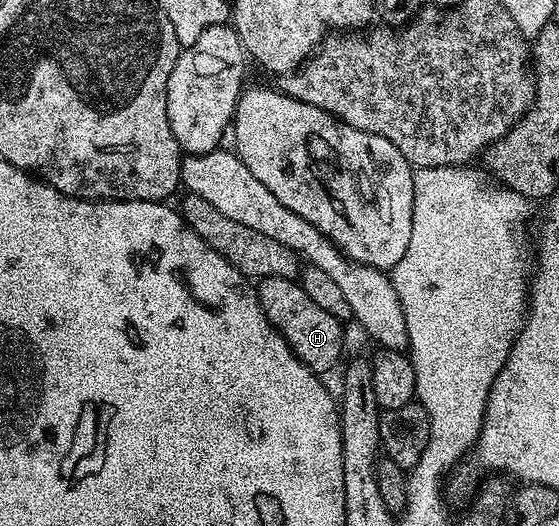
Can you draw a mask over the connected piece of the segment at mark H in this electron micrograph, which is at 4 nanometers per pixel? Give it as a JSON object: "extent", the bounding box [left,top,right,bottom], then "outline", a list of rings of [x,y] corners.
{"extent":[257,278,343,375],"outline":[[[264,278],[258,283],[257,293],[259,303],[269,320],[269,324],[278,333],[287,339],[289,348],[298,358],[301,359],[310,370],[316,374],[326,375],[326,370],[331,370],[335,366],[335,361],[343,354],[343,326],[336,315],[325,312],[305,296],[302,285],[298,281],[289,278]]]}

